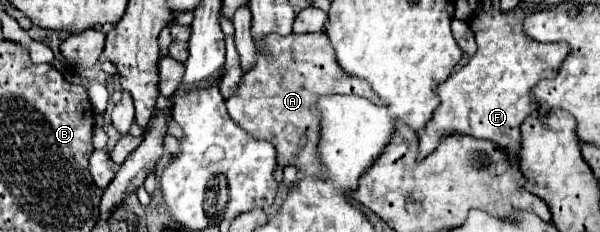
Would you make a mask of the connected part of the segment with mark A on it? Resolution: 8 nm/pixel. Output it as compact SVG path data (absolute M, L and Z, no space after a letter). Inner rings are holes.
M267 34L261 38L261 48L257 48L255 56L255 66L243 72L235 94L225 100L231 120L249 134L271 142L277 150L279 166L295 164L303 170L303 174L319 174L321 164L315 158L319 142L319 122L315 110L317 98L321 94L335 92L373 98L369 84L341 74L327 34ZM303 134L307 136L307 144L305 148L299 148Z

